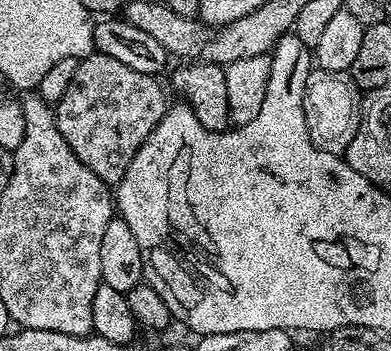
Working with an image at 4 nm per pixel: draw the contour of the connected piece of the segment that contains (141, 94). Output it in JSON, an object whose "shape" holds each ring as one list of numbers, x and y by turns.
{"shape":[[94,53,78,62,75,81,55,105,57,128,75,157,105,183,121,182,127,165,165,116,167,102,161,81,156,75,139,73,123,61,115,61,115,57]]}

